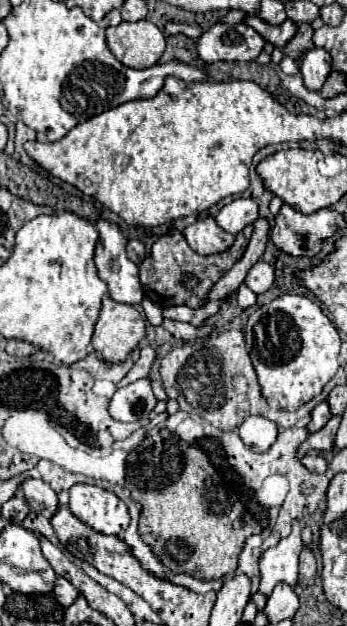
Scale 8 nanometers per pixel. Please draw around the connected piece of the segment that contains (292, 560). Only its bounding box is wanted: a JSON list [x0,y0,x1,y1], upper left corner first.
[260,520,304,596]

